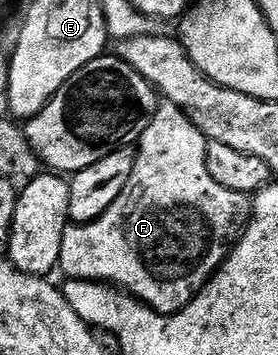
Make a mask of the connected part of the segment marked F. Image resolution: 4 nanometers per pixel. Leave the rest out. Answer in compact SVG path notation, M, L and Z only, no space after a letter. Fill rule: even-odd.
M163 102L161 106L162 108L158 112L155 110L149 116L146 128L138 136L134 168L126 182L126 190L116 197L116 201L112 201L103 210L102 216L96 221L67 226L65 233L62 235L58 267L60 271L63 271L63 276L70 279L93 280L102 285L113 285L115 288L121 289L125 294L134 296L138 302L146 304L147 307L150 307L151 310L158 312L160 315L174 315L180 309L187 307L201 293L202 286L218 272L218 268L222 266L222 262L229 255L230 248L238 242L238 236L242 234L249 220L252 207L248 202L247 196L236 193L232 189L224 189L224 185L216 185L216 181L212 181L212 173L208 173L208 165L206 164L206 145L208 140L203 135L202 130L195 127L191 119L176 105Z

